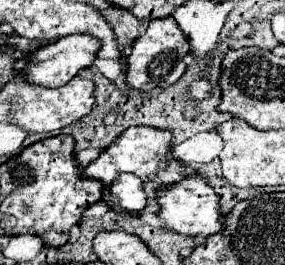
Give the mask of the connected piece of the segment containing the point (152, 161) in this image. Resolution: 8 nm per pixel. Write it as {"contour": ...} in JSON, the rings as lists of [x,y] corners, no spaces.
{"contour":[[[132,126],[128,130],[124,130],[94,162],[90,162],[84,170],[82,170],[82,176],[84,178],[94,178],[98,182],[102,182],[102,190],[104,190],[104,202],[110,202],[106,200],[108,196],[108,188],[112,184],[112,180],[122,174],[122,172],[130,172],[130,174],[136,174],[142,184],[144,184],[144,190],[148,194],[148,206],[144,208],[146,212],[158,212],[158,204],[156,204],[156,190],[162,186],[162,184],[170,184],[170,178],[172,176],[172,184],[180,182],[180,178],[184,178],[182,174],[182,164],[176,162],[172,156],[170,156],[170,132],[166,130],[158,130],[158,128],[150,128],[150,126]]]}

